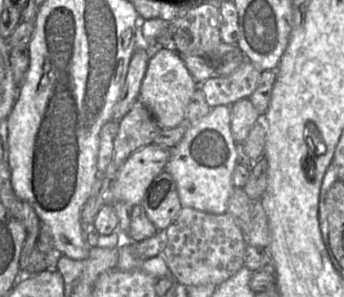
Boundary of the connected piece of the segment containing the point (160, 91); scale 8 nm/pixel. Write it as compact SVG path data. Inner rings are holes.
M165 46L150 52L138 100L149 110L162 129L169 129L187 123L185 111L199 85L201 84L194 80L179 53L172 46Z

